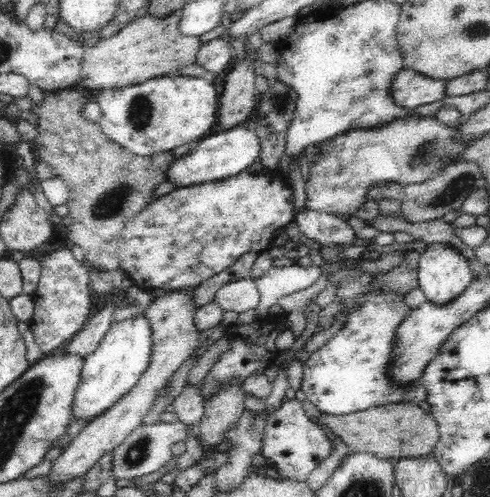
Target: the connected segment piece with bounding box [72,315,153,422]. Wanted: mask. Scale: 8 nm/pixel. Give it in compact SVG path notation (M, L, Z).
M145 315L112 324L98 348L84 359L80 382L72 402L72 417L76 420L88 419L90 422L128 394L150 364L152 344L152 327Z

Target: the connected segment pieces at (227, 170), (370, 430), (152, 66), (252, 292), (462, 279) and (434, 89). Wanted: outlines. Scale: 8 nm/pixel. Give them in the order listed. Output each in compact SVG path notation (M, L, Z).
M245 125L234 126L193 144L188 154L172 162L172 166L168 168L167 181L174 183L177 189L237 176L259 160L260 152L260 137L256 135L255 129L248 129Z
M408 401L376 405L342 416L321 412L314 421L321 428L332 430L344 444L354 446L356 453L372 454L374 457L393 461L405 457L420 458L431 455L439 440L439 428L431 413L426 413L419 405Z
M181 9L165 17L146 14L128 22L114 36L84 48L86 52L84 52L80 79L76 87L83 90L126 87L159 76L175 74L176 70L196 63L198 52L203 44L200 37L182 35L178 28L180 18L182 18Z
M249 277L224 284L216 291L213 300L224 311L234 311L239 314L258 307L260 291L257 289L255 279Z
M430 244L418 260L417 275L419 287L424 291L426 300L437 306L444 306L454 300L472 282L472 270L468 258L446 244Z
M402 69L390 88L390 95L396 104L405 109L415 109L422 104L438 102L446 96L447 81L427 77L412 69Z

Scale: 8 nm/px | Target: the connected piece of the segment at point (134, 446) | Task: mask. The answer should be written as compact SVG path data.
M180 421L174 424L157 422L136 427L113 451L111 475L117 480L122 480L122 478L136 478L160 470L173 458L172 444L184 441L186 436L188 436L188 425Z

